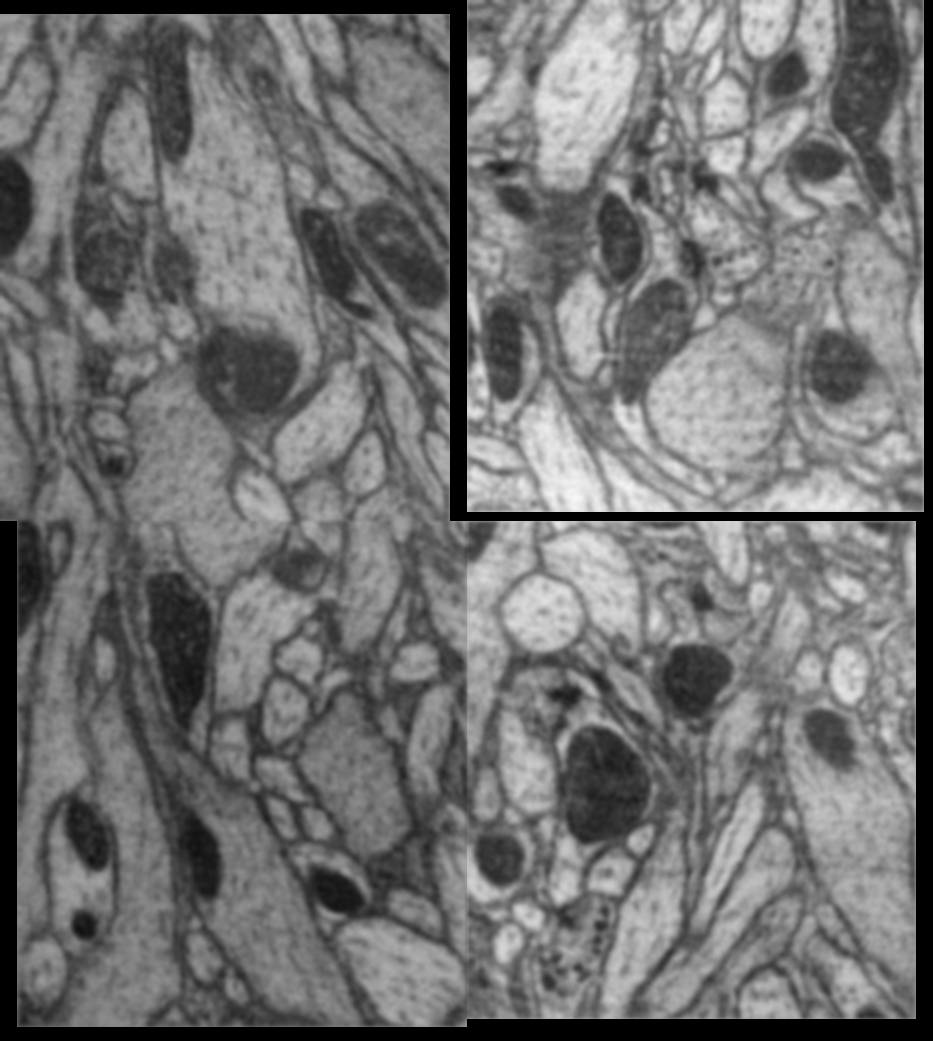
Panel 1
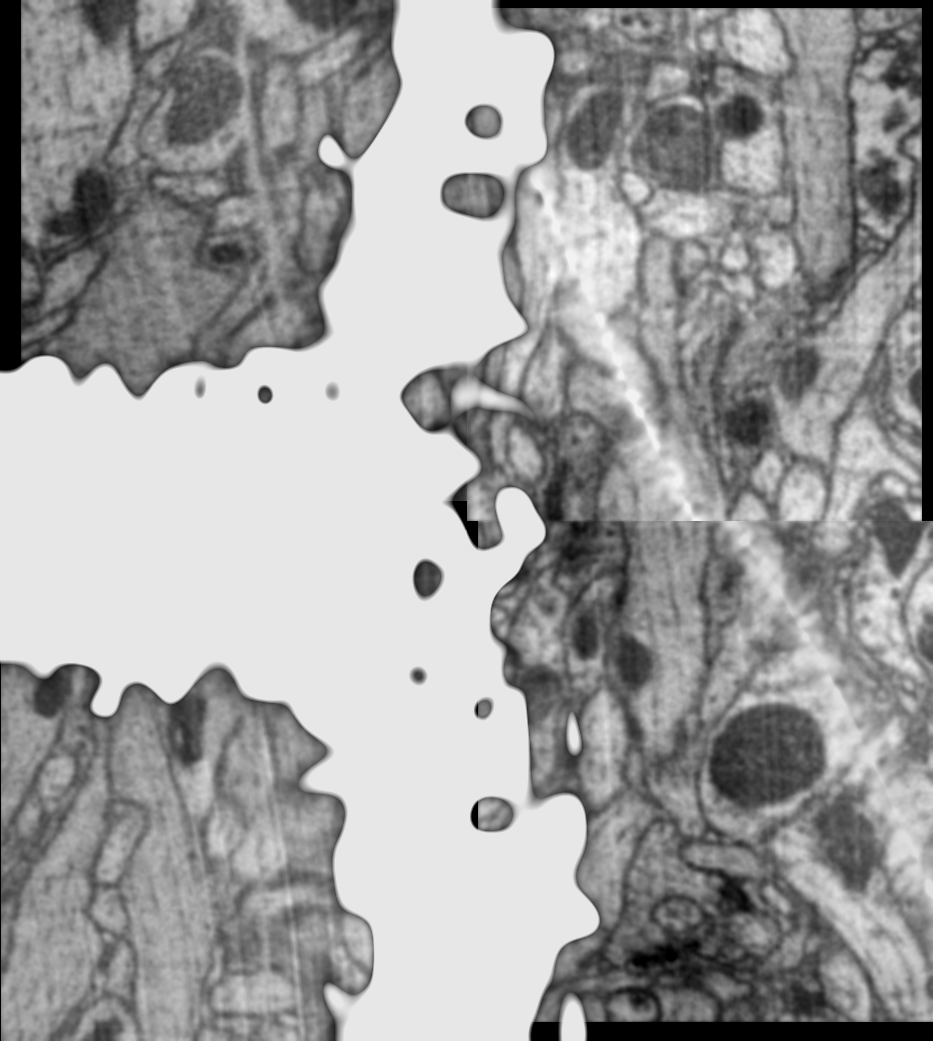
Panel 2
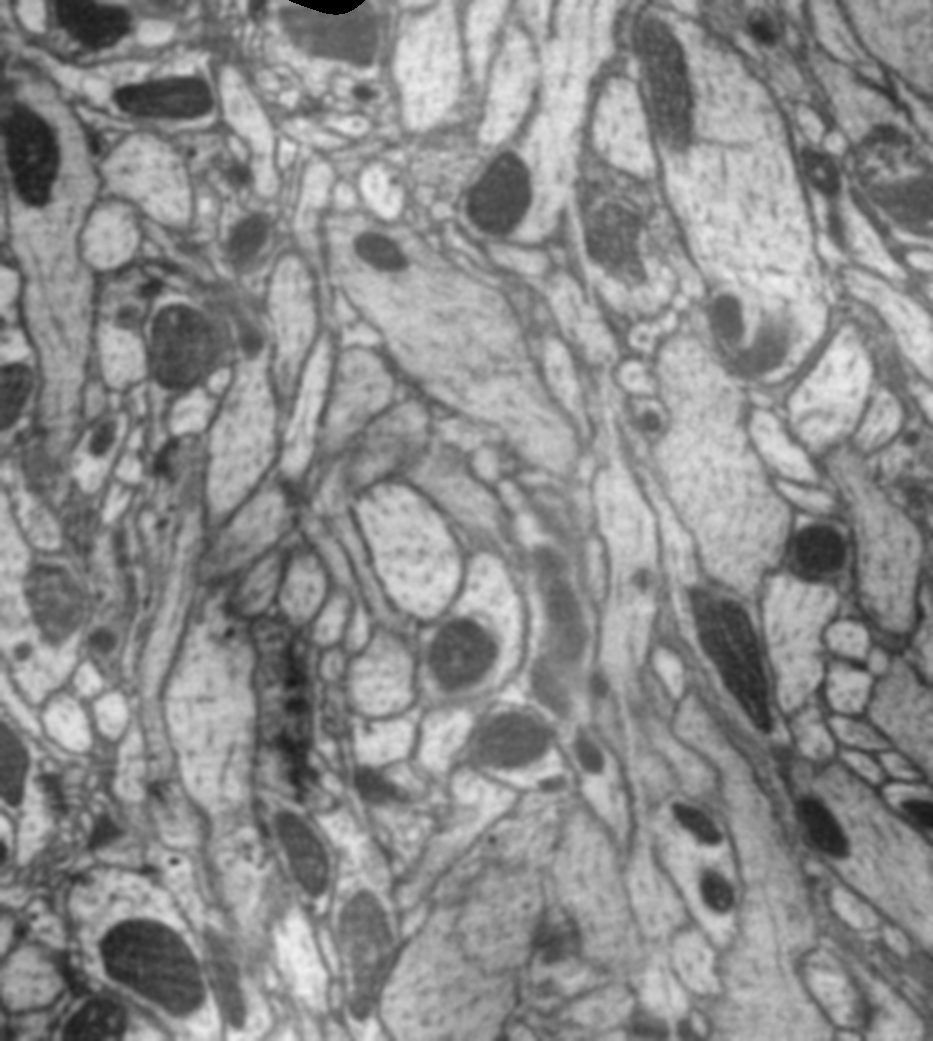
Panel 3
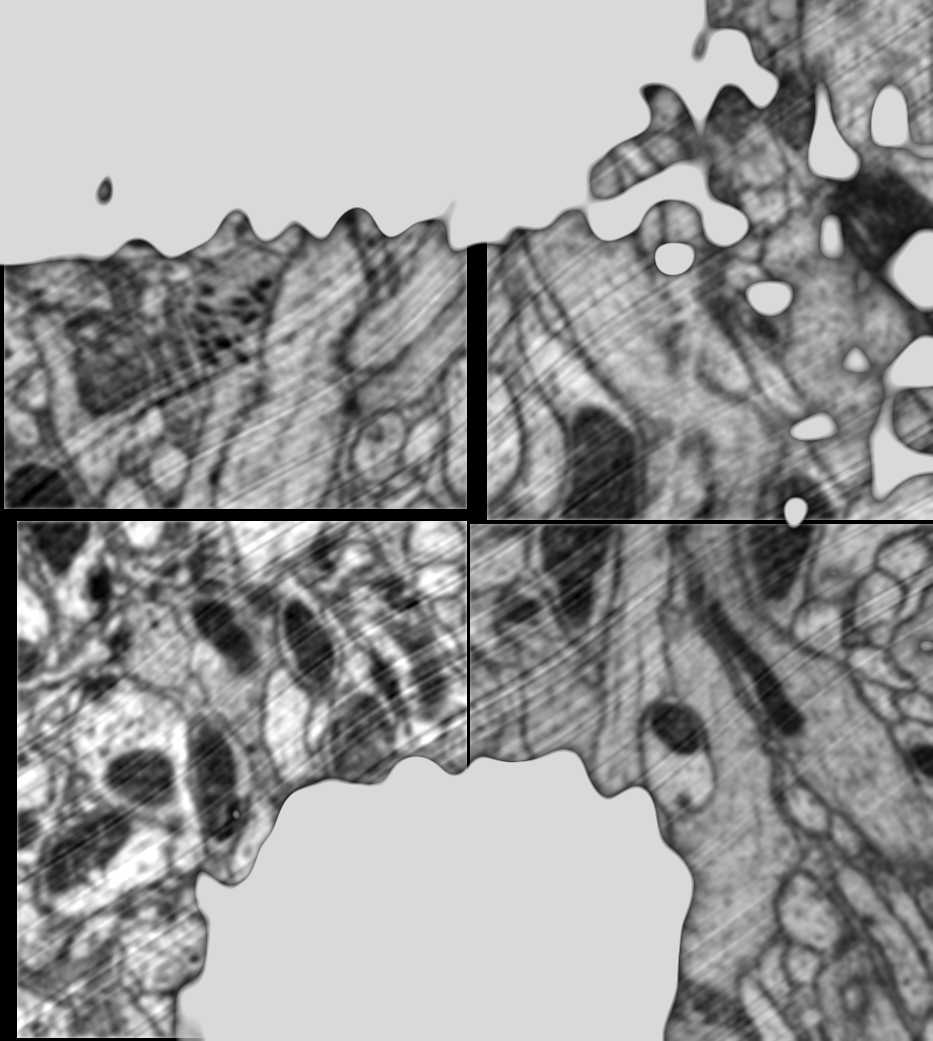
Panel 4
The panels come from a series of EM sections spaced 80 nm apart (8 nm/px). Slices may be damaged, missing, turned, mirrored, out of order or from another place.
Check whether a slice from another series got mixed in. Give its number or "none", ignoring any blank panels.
none

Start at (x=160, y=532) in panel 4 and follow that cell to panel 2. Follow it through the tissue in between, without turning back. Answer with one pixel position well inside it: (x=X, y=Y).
(x=804, y=493)

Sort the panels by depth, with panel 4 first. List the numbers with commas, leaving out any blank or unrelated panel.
4, 1, 3, 2

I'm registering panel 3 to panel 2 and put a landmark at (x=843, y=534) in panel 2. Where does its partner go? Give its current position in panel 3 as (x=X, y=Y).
(x=54, y=763)

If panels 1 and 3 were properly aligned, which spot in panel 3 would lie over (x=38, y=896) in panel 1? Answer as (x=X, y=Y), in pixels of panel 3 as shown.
(x=666, y=884)

